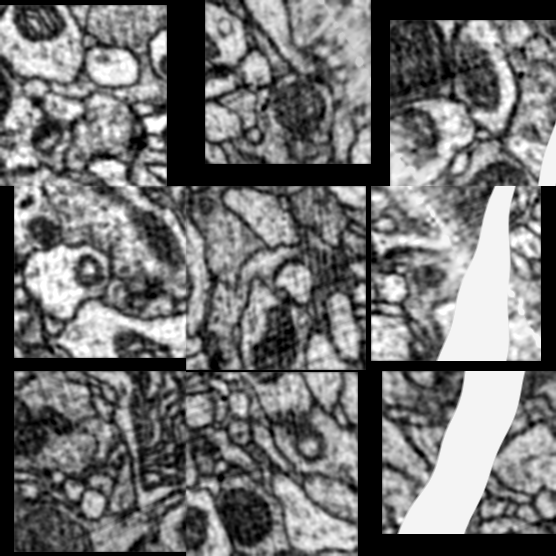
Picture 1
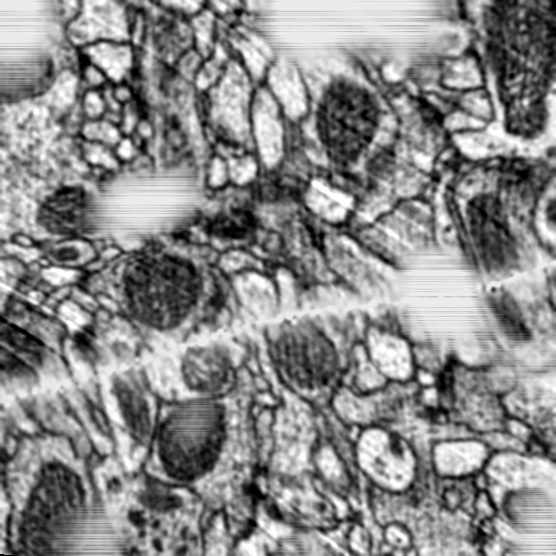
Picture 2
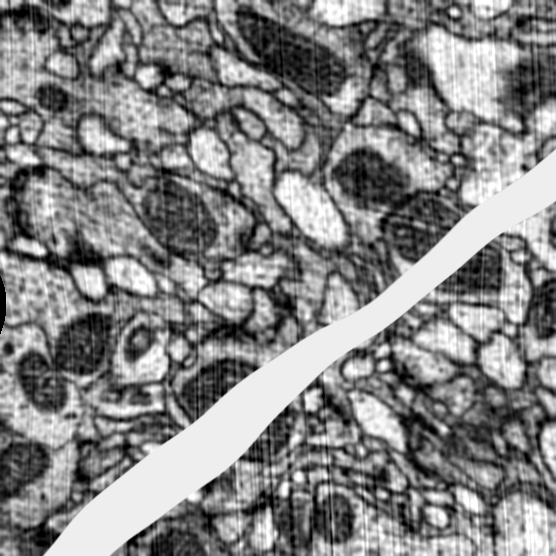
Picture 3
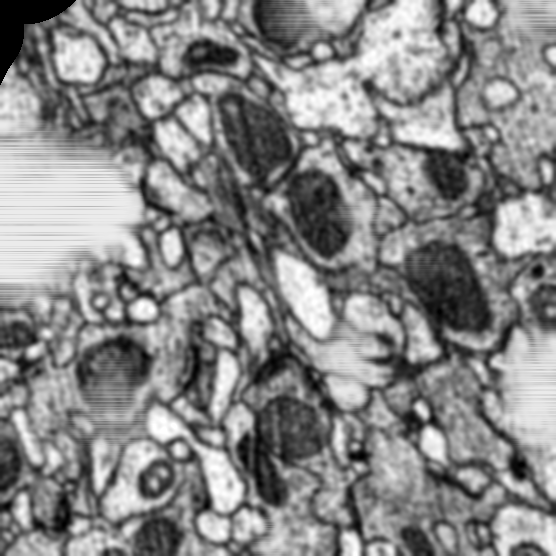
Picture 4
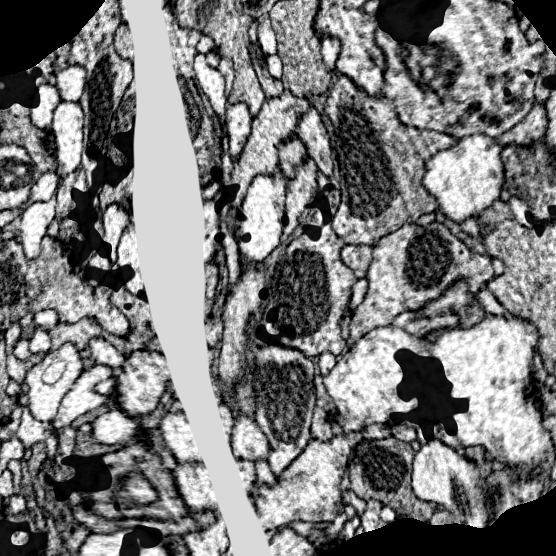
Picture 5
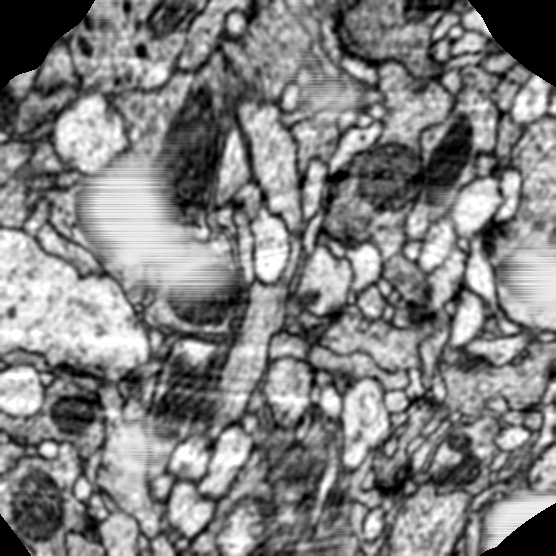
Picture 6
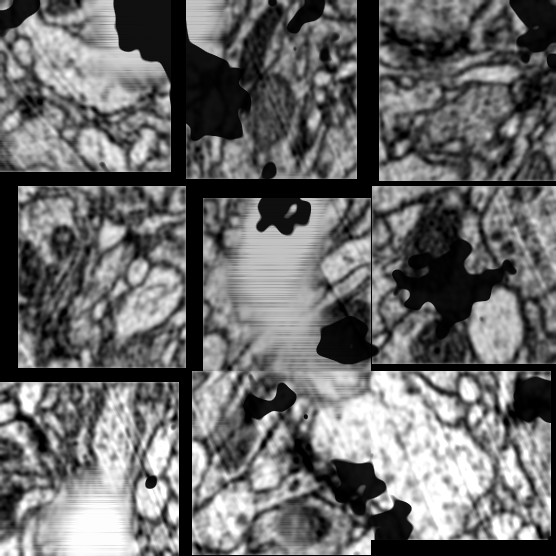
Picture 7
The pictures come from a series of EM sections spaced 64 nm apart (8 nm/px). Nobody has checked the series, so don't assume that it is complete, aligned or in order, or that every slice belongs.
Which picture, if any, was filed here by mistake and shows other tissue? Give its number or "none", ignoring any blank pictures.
none

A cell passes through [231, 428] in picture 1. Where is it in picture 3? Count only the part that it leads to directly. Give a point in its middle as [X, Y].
[513, 244]

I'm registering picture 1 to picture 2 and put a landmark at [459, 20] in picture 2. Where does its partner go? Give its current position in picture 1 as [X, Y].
[195, 456]

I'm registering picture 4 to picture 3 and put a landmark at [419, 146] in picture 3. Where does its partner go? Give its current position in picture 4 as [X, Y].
[350, 170]

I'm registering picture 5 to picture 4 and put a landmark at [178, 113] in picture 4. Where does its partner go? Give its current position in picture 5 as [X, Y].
[235, 445]

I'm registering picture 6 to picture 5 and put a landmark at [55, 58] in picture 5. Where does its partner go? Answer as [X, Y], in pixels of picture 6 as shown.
[514, 144]

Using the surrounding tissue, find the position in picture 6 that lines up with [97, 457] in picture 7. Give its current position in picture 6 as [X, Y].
[268, 543]

